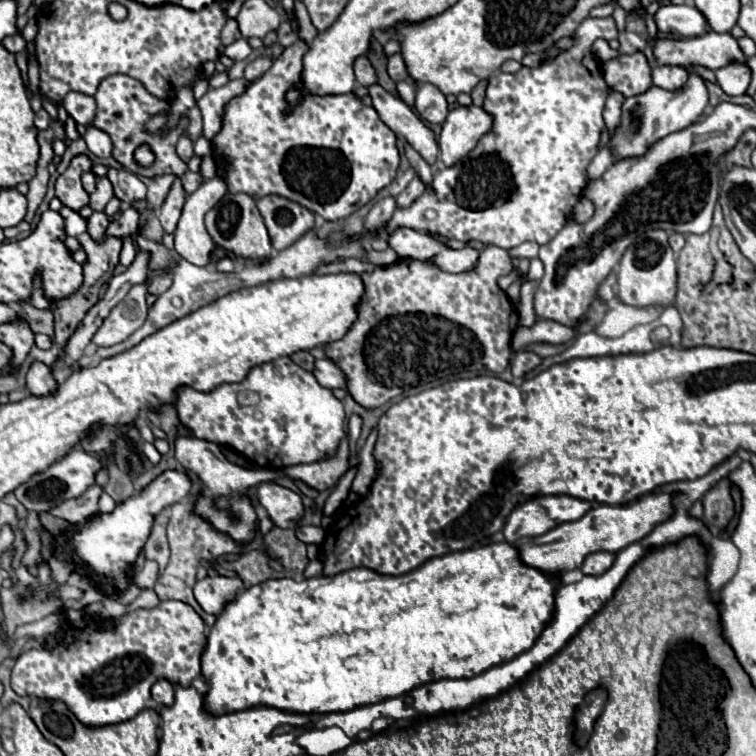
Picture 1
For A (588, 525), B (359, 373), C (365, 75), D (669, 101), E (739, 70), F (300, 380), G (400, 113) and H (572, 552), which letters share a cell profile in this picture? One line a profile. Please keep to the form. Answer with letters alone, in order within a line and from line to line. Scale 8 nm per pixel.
A H
B
C
D
E
F
G

